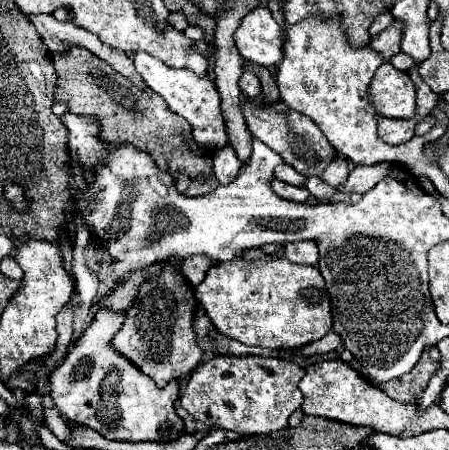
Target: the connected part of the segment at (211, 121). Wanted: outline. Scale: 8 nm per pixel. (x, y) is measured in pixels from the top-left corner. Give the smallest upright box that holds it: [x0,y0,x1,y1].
[135,53,227,149]

